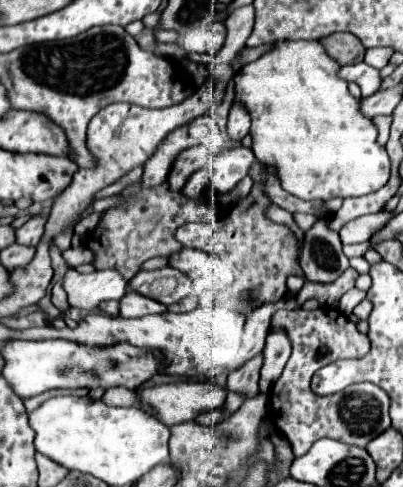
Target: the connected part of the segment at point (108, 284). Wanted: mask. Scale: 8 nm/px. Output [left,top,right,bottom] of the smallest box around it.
[64,268,126,310]

